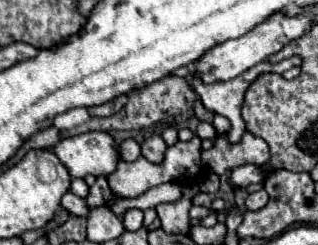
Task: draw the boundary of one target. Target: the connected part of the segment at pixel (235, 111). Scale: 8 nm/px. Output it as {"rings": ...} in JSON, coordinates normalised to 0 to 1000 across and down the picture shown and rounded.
{"rings":[[[912,233],[912,241],[893,241],[887,257],[868,257],[868,265],[855,265],[843,249],[824,249],[824,257],[786,273],[780,290],[767,290],[761,306],[748,306],[723,331],[686,331],[686,339],[660,339],[660,347],[648,347],[629,322],[629,306],[610,306],[604,331],[597,331],[597,355],[623,380],[635,429],[654,453],[692,461],[692,469],[723,486],[730,518],[717,535],[717,576],[748,584],[761,543],[774,535],[755,445],[761,445],[761,420],[767,420],[767,380],[786,355],[786,339],[824,298],[893,298],[899,282],[912,282],[925,265],[943,265],[943,257],[950,257],[943,233]]]}

